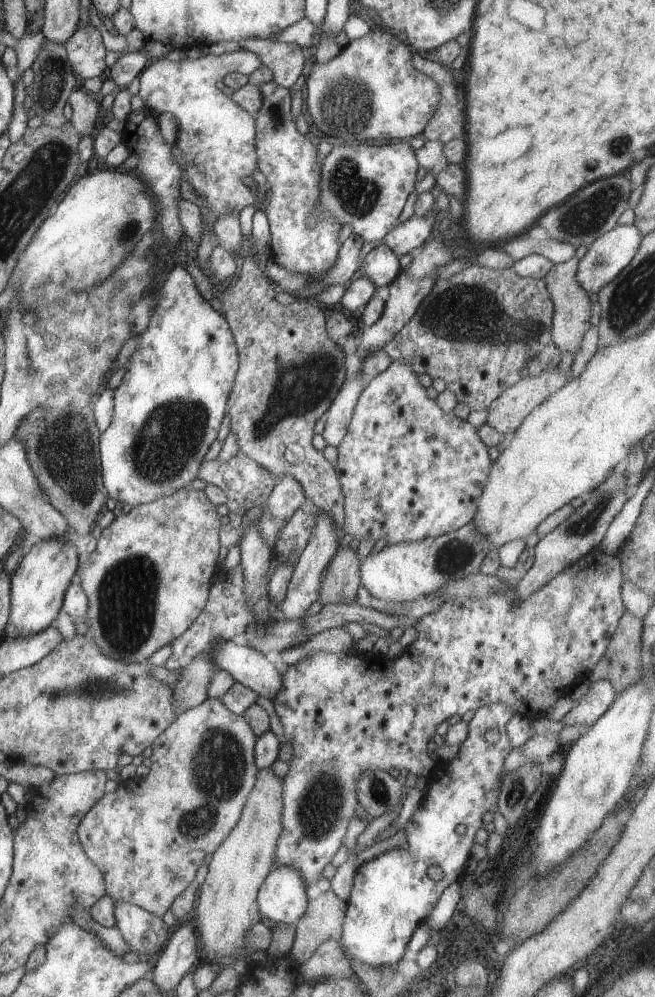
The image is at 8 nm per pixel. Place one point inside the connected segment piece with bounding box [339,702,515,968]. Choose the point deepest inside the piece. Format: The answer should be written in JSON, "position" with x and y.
{"position":[392,893]}

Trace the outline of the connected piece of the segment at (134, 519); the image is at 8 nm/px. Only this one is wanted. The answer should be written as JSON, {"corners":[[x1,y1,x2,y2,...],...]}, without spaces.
{"corners":[[190,490,180,491,170,494,170,496,161,497,150,503,140,504,132,508,128,514,118,516,107,528,102,530,100,538,98,538,98,546,90,554,85,557,84,561,78,564,80,577,80,586,84,590,84,594,88,600,88,611,85,613,84,619,88,618,88,630,96,642,96,646,110,658,114,660,122,660,122,662,138,662,146,663,154,652,171,644,178,636,181,636,190,626,192,622,202,614,210,591,210,578,218,574,220,566,218,565,218,554,221,548,219,542,219,529,222,526,221,517,216,511,217,506,208,500,206,494,202,491]]}

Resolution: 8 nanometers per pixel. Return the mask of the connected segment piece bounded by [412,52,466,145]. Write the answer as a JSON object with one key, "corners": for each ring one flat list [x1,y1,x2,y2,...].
{"corners":[[416,52,413,54,412,64,418,72,432,78,440,90,440,104,421,133,426,141,438,141,444,145,454,138,464,136,466,94,456,82,452,70,448,70,445,64,428,60]]}

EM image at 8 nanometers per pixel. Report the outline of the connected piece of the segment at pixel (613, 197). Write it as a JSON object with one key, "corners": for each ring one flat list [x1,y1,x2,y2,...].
{"corners":[[616,174,601,180,596,180,578,190,572,198,552,208,537,222,548,232,550,238,559,242,568,242,579,248,588,247,594,240,598,240,602,234,610,232,617,226,617,221,628,209,628,202,633,191,632,182,626,174]]}

